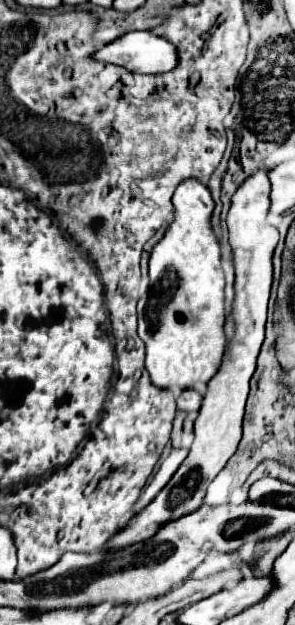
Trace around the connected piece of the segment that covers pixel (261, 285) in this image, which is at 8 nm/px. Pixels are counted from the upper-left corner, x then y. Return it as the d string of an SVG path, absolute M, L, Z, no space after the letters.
M263 170L247 178L243 186L235 192L233 204L227 216L229 244L233 250L233 262L235 262L235 298L231 306L231 320L235 324L235 332L227 340L227 346L225 346L227 352L219 364L217 374L207 384L203 404L195 420L195 440L189 450L189 456L183 460L183 464L173 474L169 484L159 492L159 496L143 512L137 514L135 524L117 532L109 540L107 548L123 548L127 544L147 540L163 524L195 512L201 506L207 486L225 468L227 460L237 450L237 444L241 440L241 420L243 420L245 402L249 394L249 380L255 372L259 348L263 344L263 334L265 334L267 300L273 284L271 258L279 240L277 228L273 228L267 222L267 210L269 210L269 180L267 180L267 172Z

